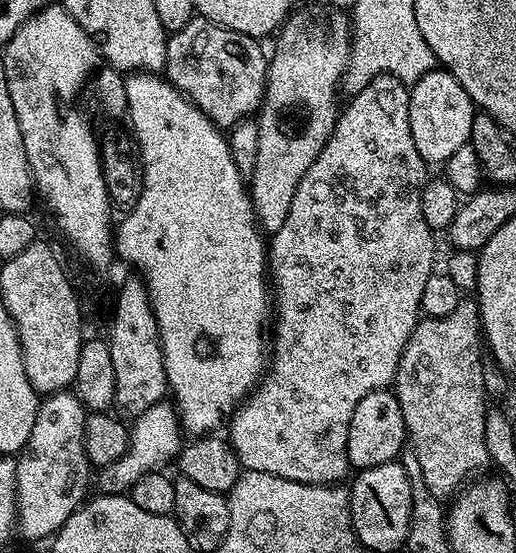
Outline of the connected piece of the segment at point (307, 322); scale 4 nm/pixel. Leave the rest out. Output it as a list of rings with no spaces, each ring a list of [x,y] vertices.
[[[381,73],[371,79],[371,83],[363,91],[348,98],[347,104],[349,106],[346,109],[344,106],[338,112],[335,127],[327,143],[319,151],[315,163],[311,163],[311,167],[307,167],[307,175],[299,179],[299,187],[295,187],[295,199],[291,199],[291,211],[287,211],[283,227],[272,233],[268,242],[267,277],[271,282],[271,297],[275,302],[275,320],[271,325],[271,360],[259,384],[232,410],[227,421],[227,440],[232,445],[242,470],[263,471],[267,475],[279,475],[283,479],[308,485],[336,485],[344,482],[345,472],[350,472],[347,431],[351,427],[351,415],[355,415],[355,407],[359,407],[359,399],[363,399],[363,395],[371,395],[371,391],[392,386],[399,367],[399,355],[403,355],[403,347],[407,347],[407,339],[411,337],[411,331],[417,326],[423,313],[423,287],[427,287],[427,279],[435,271],[435,233],[427,227],[423,219],[423,207],[419,207],[421,189],[427,180],[427,163],[419,155],[415,139],[411,139],[407,85],[389,73]]]

